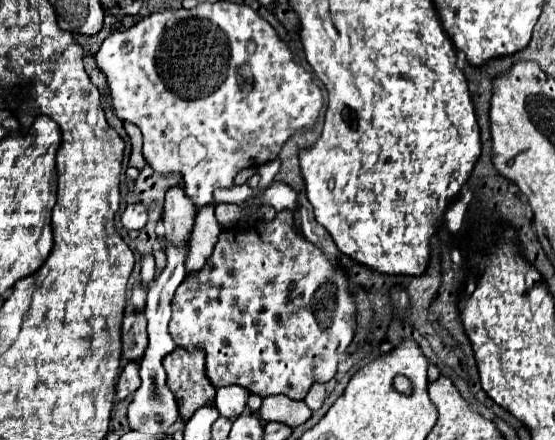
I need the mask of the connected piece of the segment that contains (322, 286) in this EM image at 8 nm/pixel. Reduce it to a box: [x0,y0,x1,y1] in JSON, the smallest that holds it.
[169,209,355,399]

